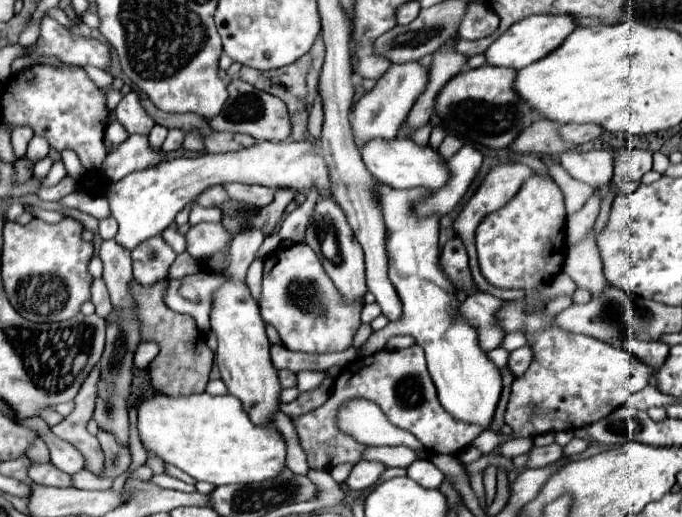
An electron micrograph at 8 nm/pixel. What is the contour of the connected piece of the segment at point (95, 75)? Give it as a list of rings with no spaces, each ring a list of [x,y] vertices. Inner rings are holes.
[[[83,67],[83,69],[87,69],[91,81],[93,81],[95,85],[99,85],[99,87],[107,87],[107,85],[111,85],[111,81],[113,81],[113,77],[111,77],[107,71],[99,69],[99,67]]]

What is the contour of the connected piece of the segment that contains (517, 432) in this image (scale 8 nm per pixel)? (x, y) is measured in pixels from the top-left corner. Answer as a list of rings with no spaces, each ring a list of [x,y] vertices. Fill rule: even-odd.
[[[511,301],[501,309],[503,329],[507,333],[523,329],[527,333],[529,347],[535,353],[531,367],[515,379],[511,387],[511,399],[505,411],[505,421],[513,429],[509,439],[587,427],[607,417],[649,383],[651,367],[641,363],[623,347],[613,347],[587,335],[559,331],[557,327],[551,327],[553,319],[543,317],[543,309],[533,315],[523,315],[523,307],[523,301]],[[531,407],[537,407],[541,415],[533,415]]]

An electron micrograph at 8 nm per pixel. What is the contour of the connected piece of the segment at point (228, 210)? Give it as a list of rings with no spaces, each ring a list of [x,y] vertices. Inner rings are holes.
[[[279,189],[275,193],[273,203],[269,203],[267,207],[247,207],[247,203],[235,203],[235,199],[227,199],[221,207],[221,225],[227,227],[231,239],[235,237],[235,231],[243,231],[243,227],[259,227],[263,235],[269,237],[293,197],[293,191]]]

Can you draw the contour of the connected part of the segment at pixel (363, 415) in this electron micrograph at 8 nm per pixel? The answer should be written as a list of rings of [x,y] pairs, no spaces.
[[[366,399],[348,401],[338,411],[338,427],[363,445],[405,445],[427,457],[423,445],[409,433],[391,425],[381,409]]]

